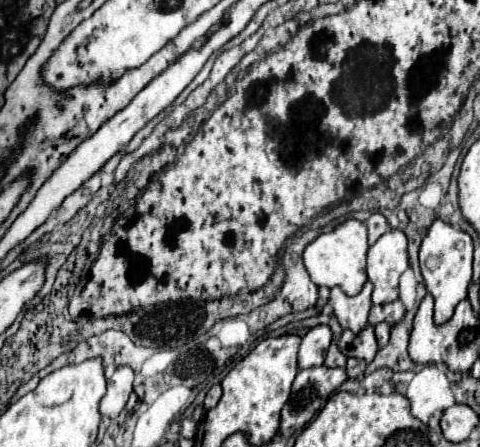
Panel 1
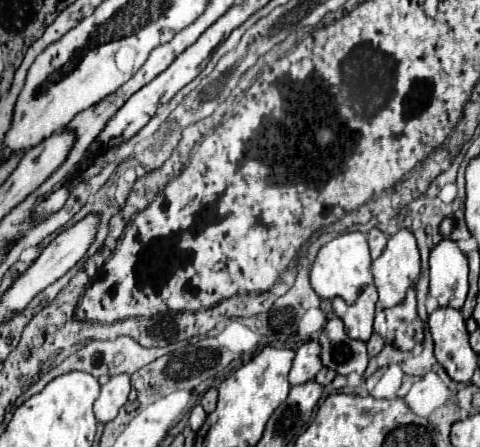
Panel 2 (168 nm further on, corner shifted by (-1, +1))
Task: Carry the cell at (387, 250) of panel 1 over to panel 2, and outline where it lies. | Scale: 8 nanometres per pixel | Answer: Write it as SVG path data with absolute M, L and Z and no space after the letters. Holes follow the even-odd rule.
M400 229L398 233L390 235L386 249L382 251L382 255L378 259L372 261L370 271L374 275L374 285L376 285L378 295L380 295L376 307L378 309L388 309L388 307L398 305L404 299L406 291L416 283L418 273L420 273L420 253L418 253L414 235L408 229Z

